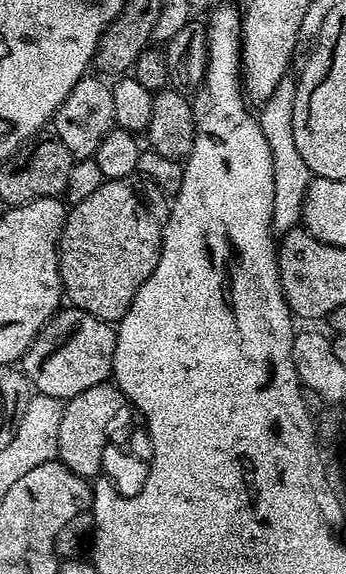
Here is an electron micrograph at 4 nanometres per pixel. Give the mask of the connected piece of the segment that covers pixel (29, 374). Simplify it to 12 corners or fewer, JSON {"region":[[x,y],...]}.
{"region":[[64,306],[21,370],[64,401],[112,378],[112,324]]}

